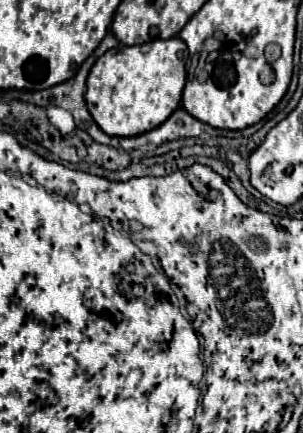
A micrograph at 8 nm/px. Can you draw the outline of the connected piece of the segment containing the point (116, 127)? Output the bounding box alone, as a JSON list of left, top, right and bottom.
[86,37,186,137]

